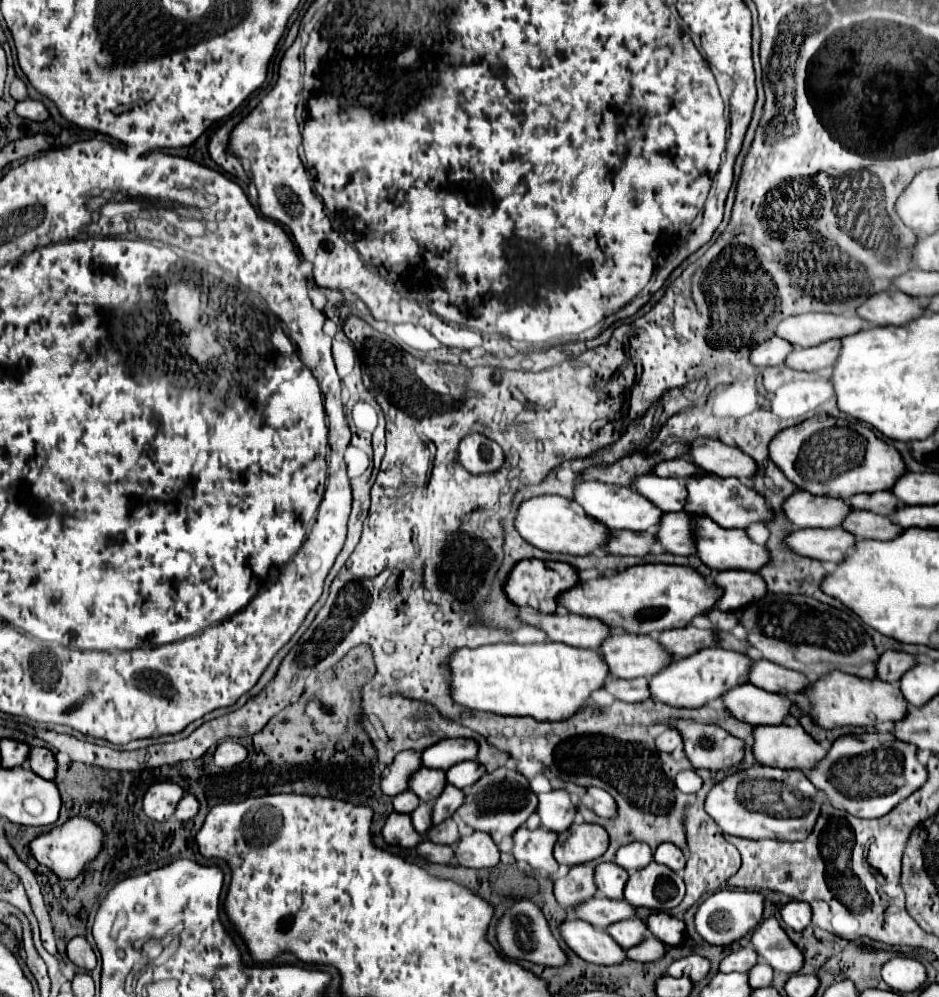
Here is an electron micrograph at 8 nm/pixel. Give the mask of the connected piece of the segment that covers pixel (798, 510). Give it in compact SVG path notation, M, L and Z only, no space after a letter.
M794 491L784 503L782 511L790 523L794 523L798 529L804 527L836 527L842 523L844 515L852 511L852 507L844 499L830 499L830 497L818 497L808 491Z

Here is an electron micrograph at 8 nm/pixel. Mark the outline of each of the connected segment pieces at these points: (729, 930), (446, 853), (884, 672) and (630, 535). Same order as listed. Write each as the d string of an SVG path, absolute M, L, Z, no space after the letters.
M722 889L702 901L702 905L698 907L694 915L694 927L704 941L712 945L730 945L742 939L746 933L750 933L758 925L762 917L762 909L764 909L764 897L760 893Z
M426 839L422 843L418 843L414 849L420 857L424 857L430 863L450 863L452 855L454 855L450 845L436 845L436 843L426 841Z
M882 651L876 661L876 677L886 683L898 683L904 671L914 667L916 661L912 655L900 651Z
M654 529L648 531L610 531L610 539L604 547L610 555L646 555L650 553L650 547L656 543Z

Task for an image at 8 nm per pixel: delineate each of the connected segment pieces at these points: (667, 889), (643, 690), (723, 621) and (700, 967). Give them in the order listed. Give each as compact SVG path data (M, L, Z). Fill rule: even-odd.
M652 861L648 867L630 873L624 897L634 907L670 911L678 907L684 897L684 881L676 871Z
M608 677L602 689L612 693L620 701L626 701L626 703L640 703L640 701L650 697L648 681L646 679L628 679L626 681L626 679Z
M716 607L710 609L710 611L706 613L706 617L710 619L712 627L714 627L714 629L720 629L720 631L730 631L730 629L738 623L738 615L736 615L736 613L732 613L732 611L724 613L724 611L716 609Z
M688 955L688 957L672 961L672 965L666 969L666 973L672 977L688 975L692 981L700 981L708 973L708 969L710 969L708 959L704 959L700 955Z

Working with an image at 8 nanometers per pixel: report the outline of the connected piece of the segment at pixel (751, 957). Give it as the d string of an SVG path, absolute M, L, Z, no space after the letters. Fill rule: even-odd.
M740 947L738 951L732 951L728 953L722 961L720 961L720 971L722 973L732 973L732 971L738 971L738 973L746 973L752 969L752 965L756 965L756 951L752 947Z

